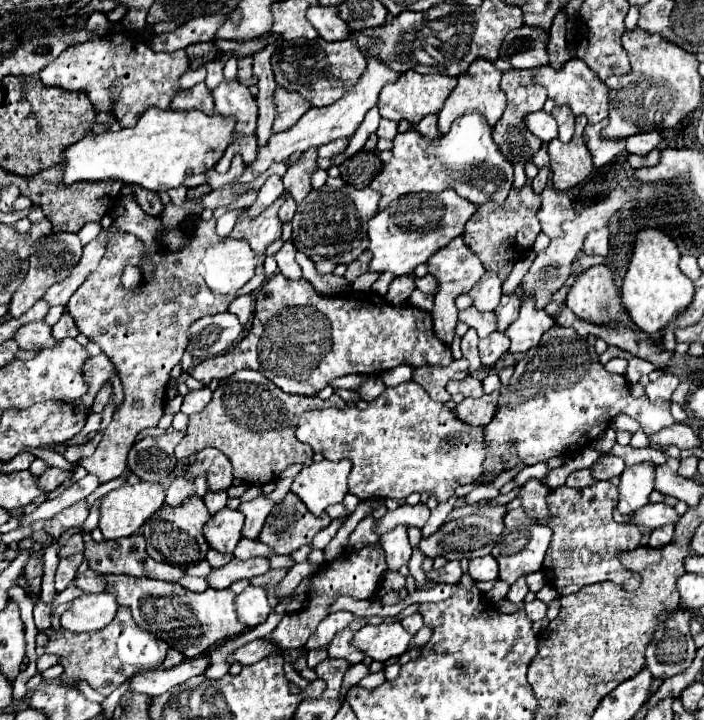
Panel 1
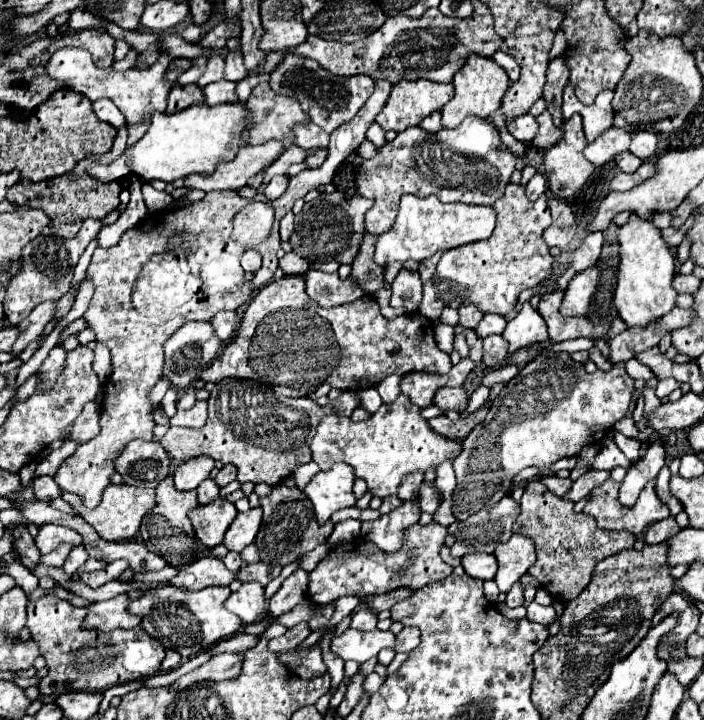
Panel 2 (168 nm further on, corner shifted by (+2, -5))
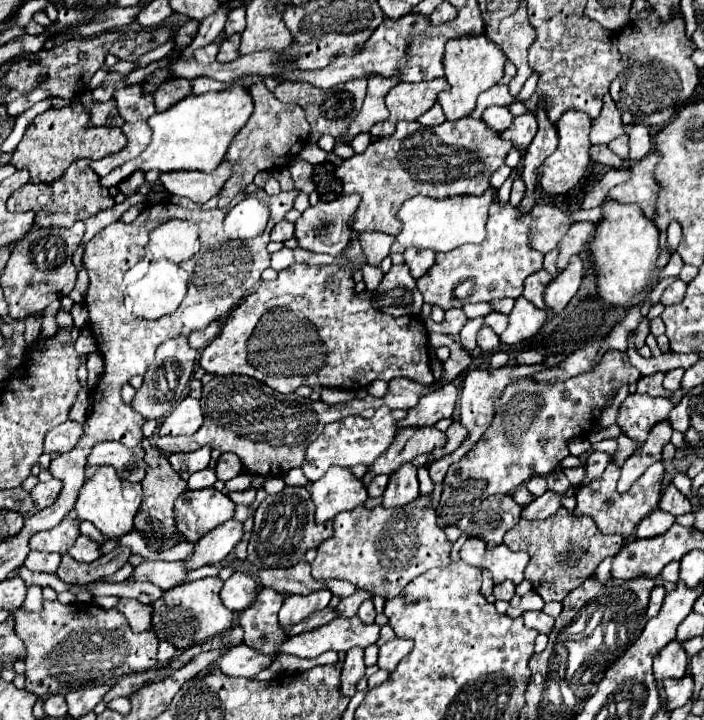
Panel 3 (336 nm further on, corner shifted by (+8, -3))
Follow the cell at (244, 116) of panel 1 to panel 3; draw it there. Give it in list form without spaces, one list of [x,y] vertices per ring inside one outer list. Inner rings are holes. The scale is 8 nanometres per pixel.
[[[201,77],[201,79],[193,81],[193,93],[195,95],[203,95],[203,93],[209,93],[209,91],[223,91],[225,87],[229,87],[229,85],[215,81],[215,79],[209,79],[209,77]]]

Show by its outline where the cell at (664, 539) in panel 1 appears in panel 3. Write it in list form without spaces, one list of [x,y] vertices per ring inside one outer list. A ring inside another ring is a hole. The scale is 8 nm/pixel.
[[[653,511],[653,515],[647,515],[641,523],[639,523],[639,527],[637,527],[637,537],[641,537],[641,539],[649,539],[649,537],[653,537],[653,535],[661,535],[661,533],[665,533],[671,525],[675,523],[675,517],[673,515],[669,515],[669,513],[665,513],[665,511]]]

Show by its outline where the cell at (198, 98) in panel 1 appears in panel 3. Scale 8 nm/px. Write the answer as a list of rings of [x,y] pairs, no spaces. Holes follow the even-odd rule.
[[[171,77],[153,93],[155,107],[157,107],[157,111],[167,111],[169,107],[173,107],[175,103],[179,103],[181,99],[185,99],[191,93],[193,93],[193,87],[191,87],[189,79]]]

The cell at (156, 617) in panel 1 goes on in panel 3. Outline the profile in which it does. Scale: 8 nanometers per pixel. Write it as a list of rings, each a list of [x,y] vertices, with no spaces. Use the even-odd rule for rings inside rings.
[[[205,577],[199,581],[191,581],[191,583],[183,583],[179,587],[167,589],[161,599],[151,603],[153,607],[151,631],[157,635],[159,641],[167,641],[181,651],[197,643],[203,643],[209,637],[227,633],[233,625],[233,613],[225,609],[219,599],[221,587],[223,587],[223,581],[219,577]]]

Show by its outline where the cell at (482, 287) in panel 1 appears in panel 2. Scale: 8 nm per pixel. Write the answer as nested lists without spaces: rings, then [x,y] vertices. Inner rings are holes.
[[[463,305],[459,307],[459,325],[465,329],[475,329],[475,325],[481,321],[483,313],[475,305]]]

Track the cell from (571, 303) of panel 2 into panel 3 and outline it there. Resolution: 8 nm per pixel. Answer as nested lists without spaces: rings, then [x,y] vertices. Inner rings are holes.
[[[573,257],[569,267],[561,271],[553,283],[545,289],[545,303],[551,311],[559,313],[567,307],[571,297],[577,293],[583,279],[583,261],[579,257]]]

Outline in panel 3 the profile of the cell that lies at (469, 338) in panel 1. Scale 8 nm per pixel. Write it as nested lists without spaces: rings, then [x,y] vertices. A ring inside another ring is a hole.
[[[471,319],[459,333],[461,337],[461,345],[467,349],[467,351],[473,351],[475,349],[475,337],[477,337],[477,331],[481,329],[483,325],[483,319]]]

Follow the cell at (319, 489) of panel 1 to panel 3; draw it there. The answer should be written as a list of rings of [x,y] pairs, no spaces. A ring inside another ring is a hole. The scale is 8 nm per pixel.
[[[331,467],[327,475],[311,483],[309,493],[317,507],[315,511],[317,523],[325,523],[333,519],[337,513],[355,509],[357,505],[363,505],[367,501],[365,485],[343,467]]]

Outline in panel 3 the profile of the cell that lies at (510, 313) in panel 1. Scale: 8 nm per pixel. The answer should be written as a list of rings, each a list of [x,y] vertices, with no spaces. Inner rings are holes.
[[[493,195],[485,241],[437,253],[435,265],[421,279],[417,279],[417,289],[421,291],[425,303],[451,309],[467,303],[519,297],[523,293],[525,277],[543,269],[543,253],[531,249],[529,245],[529,225],[531,213],[521,213],[519,207],[501,203],[499,195]]]

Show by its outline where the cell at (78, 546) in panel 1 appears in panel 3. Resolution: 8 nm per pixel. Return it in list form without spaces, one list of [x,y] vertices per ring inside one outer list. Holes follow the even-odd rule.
[[[31,551],[25,559],[25,567],[31,571],[45,571],[45,573],[55,573],[59,567],[61,555],[59,553],[41,553],[41,551]]]

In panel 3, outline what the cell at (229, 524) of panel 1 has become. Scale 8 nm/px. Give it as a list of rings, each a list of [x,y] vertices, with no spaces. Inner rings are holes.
[[[217,489],[185,491],[175,503],[175,521],[179,533],[197,543],[213,527],[225,523],[235,513],[235,503]]]

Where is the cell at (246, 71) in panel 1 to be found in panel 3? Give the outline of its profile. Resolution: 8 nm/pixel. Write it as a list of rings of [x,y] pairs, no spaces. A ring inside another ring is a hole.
[[[231,35],[227,37],[221,47],[219,47],[219,53],[217,53],[217,61],[219,63],[229,63],[233,59],[239,57],[239,43],[241,43],[241,37],[239,35]]]

